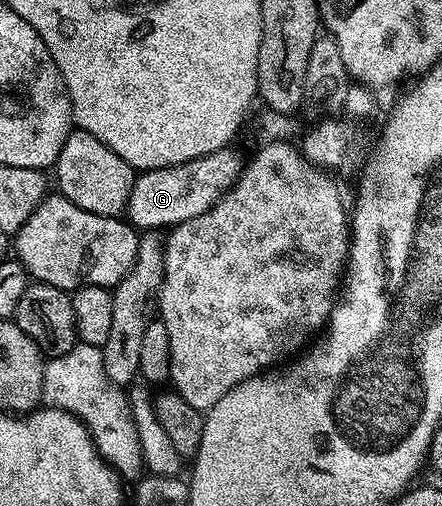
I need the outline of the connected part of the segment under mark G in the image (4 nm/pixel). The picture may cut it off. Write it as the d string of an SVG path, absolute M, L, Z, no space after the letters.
M229 149L216 151L183 165L140 172L134 178L131 189L128 222L138 229L172 229L211 209L211 205L233 186L241 173L242 160L237 160L231 152Z

